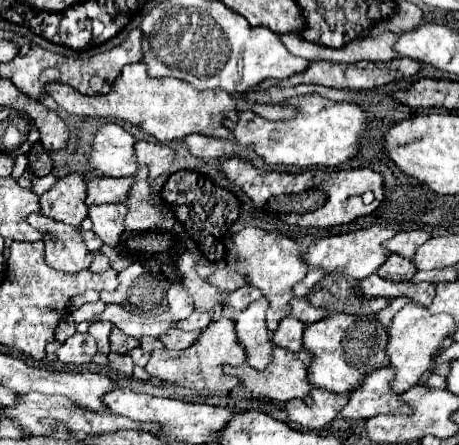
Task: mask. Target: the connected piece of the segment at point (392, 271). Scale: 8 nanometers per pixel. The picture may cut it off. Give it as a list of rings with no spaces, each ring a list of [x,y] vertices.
[[[390,255],[378,269],[378,275],[388,281],[410,281],[414,273],[416,273],[414,263],[400,255]]]

